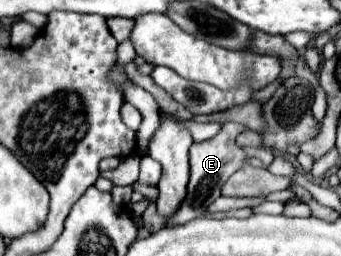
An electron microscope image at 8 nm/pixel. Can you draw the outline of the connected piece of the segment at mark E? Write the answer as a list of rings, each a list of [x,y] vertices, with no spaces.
[[[223,123],[221,131],[201,143],[193,143],[189,149],[189,161],[191,161],[191,179],[187,185],[187,197],[181,203],[179,211],[175,213],[175,217],[171,217],[167,223],[169,225],[179,225],[179,223],[187,223],[191,219],[197,219],[201,215],[207,213],[207,207],[221,195],[221,187],[223,183],[235,173],[239,171],[243,165],[247,165],[249,157],[245,155],[245,151],[241,147],[237,147],[235,137],[245,131],[247,127],[241,123]]]

